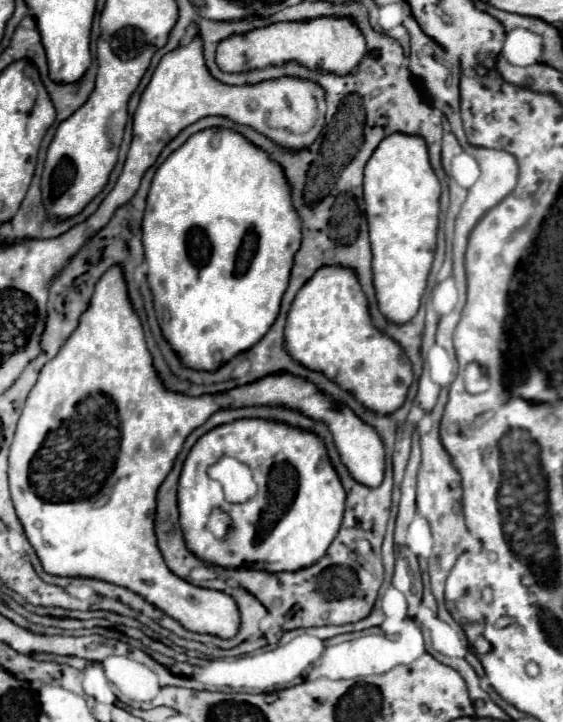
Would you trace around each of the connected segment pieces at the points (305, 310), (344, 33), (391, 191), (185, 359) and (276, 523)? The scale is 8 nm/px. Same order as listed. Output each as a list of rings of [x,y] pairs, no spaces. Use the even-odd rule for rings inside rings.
[[[323,266],[315,278],[299,290],[285,324],[287,354],[303,362],[309,370],[327,374],[331,382],[351,390],[357,402],[375,414],[393,414],[403,406],[413,382],[411,364],[401,346],[379,332],[369,318],[367,298],[353,270],[341,266]]]
[[[323,16],[323,18],[315,18],[315,20],[307,20],[307,22],[279,22],[279,24],[273,24],[267,28],[257,28],[243,36],[227,38],[217,48],[217,66],[223,72],[235,74],[235,72],[259,70],[263,66],[283,66],[283,62],[299,62],[299,64],[307,66],[309,70],[323,70],[323,74],[331,74],[331,72],[333,74],[351,74],[351,70],[355,70],[355,66],[359,66],[363,56],[365,56],[365,40],[363,40],[359,28],[355,26],[355,22],[351,18]]]
[[[391,134],[365,166],[363,198],[373,250],[373,286],[379,312],[393,324],[409,322],[421,304],[435,254],[439,224],[439,180],[429,164],[427,144],[419,136]]]
[[[217,128],[201,130],[199,134],[193,134],[179,150],[175,150],[157,168],[153,182],[151,182],[149,196],[147,196],[145,216],[143,216],[143,250],[145,250],[145,262],[149,266],[147,282],[149,282],[149,288],[153,294],[153,308],[155,308],[163,338],[169,342],[169,346],[179,356],[183,366],[199,370],[199,372],[215,372],[219,366],[223,366],[237,354],[255,346],[255,342],[259,342],[259,338],[263,338],[263,334],[267,334],[267,330],[271,328],[271,324],[275,322],[275,318],[279,314],[281,296],[287,290],[293,258],[295,258],[295,252],[299,250],[299,242],[301,242],[299,230],[301,230],[301,222],[291,206],[289,184],[283,176],[283,170],[279,170],[279,164],[271,162],[271,158],[263,150],[251,146],[251,142],[247,142],[247,138],[243,138],[239,132],[217,130]]]
[[[253,418],[253,420],[235,420],[231,424],[217,426],[197,440],[197,444],[191,448],[183,464],[177,500],[181,500],[179,524],[183,526],[185,546],[197,558],[203,558],[203,562],[209,562],[221,568],[249,566],[249,568],[267,570],[267,572],[295,572],[295,570],[313,566],[327,552],[329,544],[333,542],[341,526],[343,508],[345,508],[345,490],[327,458],[327,450],[319,436],[311,432],[303,432],[299,428],[291,428],[281,422]],[[221,456],[237,458],[239,462],[247,464],[253,470],[253,478],[259,490],[251,500],[243,504],[229,504],[223,498],[223,490],[219,488],[219,484],[207,476],[207,468],[215,464]],[[215,506],[221,506],[233,518],[233,532],[223,542],[215,540],[211,532],[205,530],[209,514]]]

